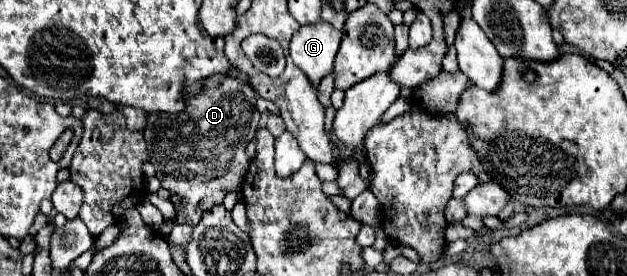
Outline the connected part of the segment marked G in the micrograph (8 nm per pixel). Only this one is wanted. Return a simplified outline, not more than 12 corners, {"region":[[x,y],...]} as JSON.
{"region":[[325,21],[301,27],[291,59],[319,85],[331,73],[341,31]]}

